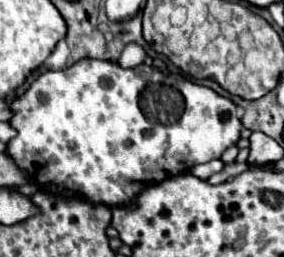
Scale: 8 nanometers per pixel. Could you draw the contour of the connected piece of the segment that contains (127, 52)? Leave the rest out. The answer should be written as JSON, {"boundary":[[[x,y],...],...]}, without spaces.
{"boundary":[[[129,43],[123,50],[118,63],[124,68],[136,67],[143,63],[147,54],[145,50],[136,43]]]}

